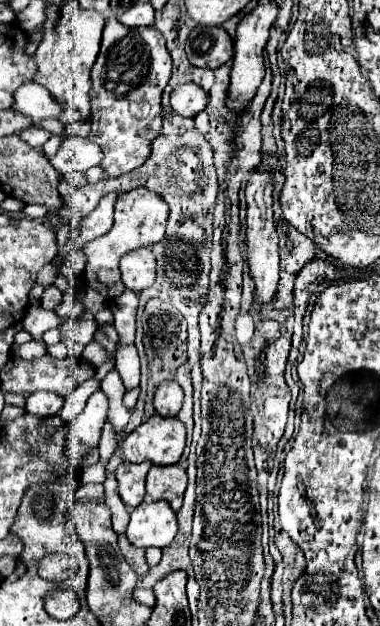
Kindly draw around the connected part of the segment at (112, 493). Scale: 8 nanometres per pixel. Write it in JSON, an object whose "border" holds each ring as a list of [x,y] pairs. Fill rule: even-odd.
{"border":[[[105,471],[105,482],[103,483],[105,488],[105,503],[112,513],[112,527],[114,531],[119,535],[126,532],[130,520],[130,513],[127,511],[124,502],[118,495],[117,481],[114,473]]]}

